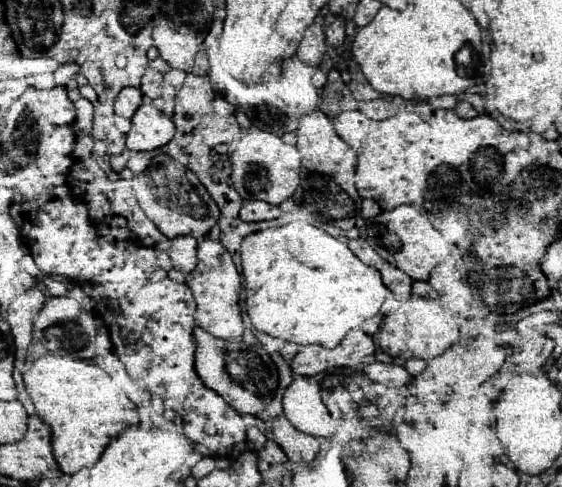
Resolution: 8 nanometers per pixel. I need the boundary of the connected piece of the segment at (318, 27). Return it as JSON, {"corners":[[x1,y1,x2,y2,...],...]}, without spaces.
{"corners":[[310,22,310,26,304,30,304,36,298,44,298,58,310,66,321,66,327,52,324,26,318,22]]}

